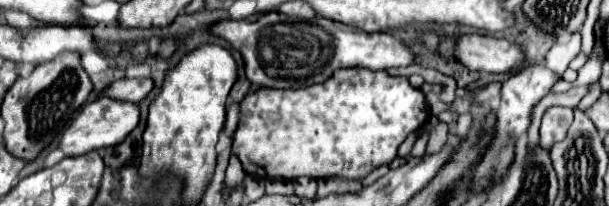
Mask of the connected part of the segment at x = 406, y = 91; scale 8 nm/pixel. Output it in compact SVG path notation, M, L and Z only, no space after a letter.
M342 68L336 70L336 74L332 74L326 82L322 84L312 84L308 88L296 88L296 90L274 90L274 88L260 88L258 92L248 92L244 96L244 100L240 102L240 120L238 120L238 128L236 128L236 138L232 142L232 154L238 156L238 160L242 162L242 168L248 176L258 176L258 178L284 178L284 180L296 180L296 178L344 178L344 180L360 180L366 178L372 170L376 170L378 166L388 166L398 152L398 146L406 140L406 136L418 128L422 128L426 124L426 120L430 118L430 110L426 104L426 98L422 94L422 90L412 88L408 78L400 78L400 76L390 76L386 70L366 70L366 68Z

